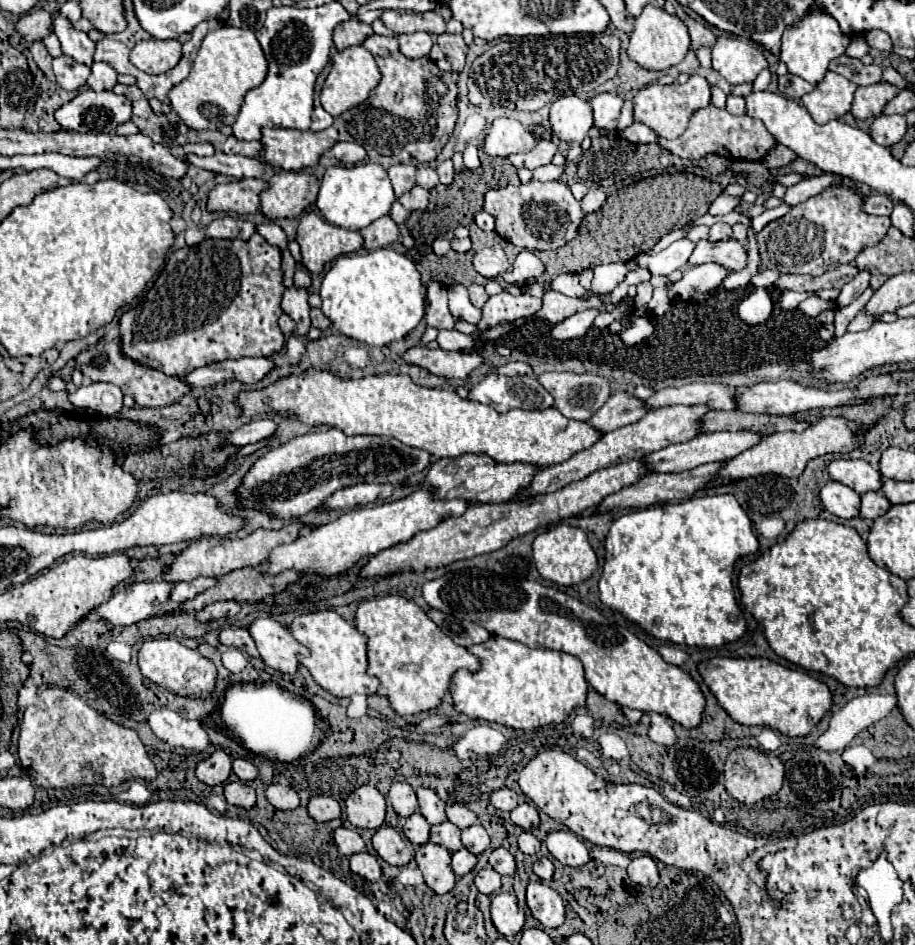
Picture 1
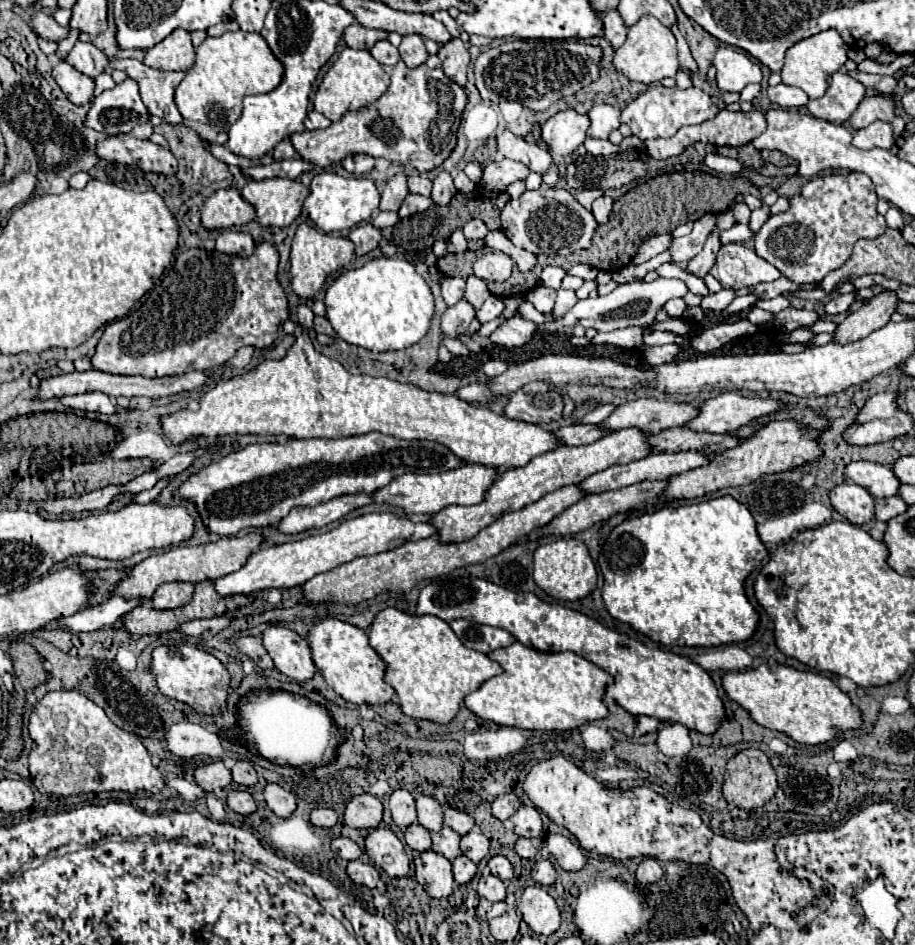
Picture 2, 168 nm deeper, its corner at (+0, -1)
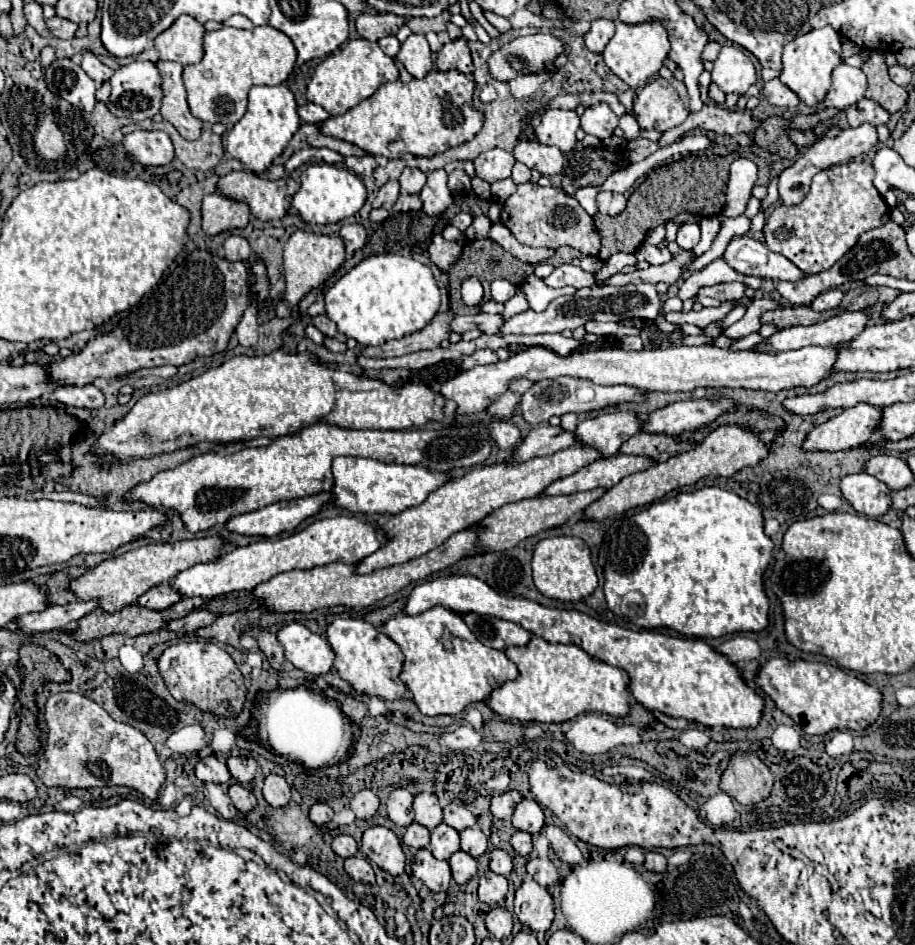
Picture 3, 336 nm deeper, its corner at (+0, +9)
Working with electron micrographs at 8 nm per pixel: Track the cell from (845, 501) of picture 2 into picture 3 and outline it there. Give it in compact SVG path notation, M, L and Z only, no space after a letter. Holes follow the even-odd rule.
M866 472L844 476L840 480L840 490L858 514L876 518L886 514L890 508L892 490L884 482Z

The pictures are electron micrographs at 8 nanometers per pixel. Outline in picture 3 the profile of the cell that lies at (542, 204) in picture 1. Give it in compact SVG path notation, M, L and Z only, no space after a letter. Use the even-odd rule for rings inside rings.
M534 182L518 184L518 190L504 202L500 220L516 236L516 240L526 246L542 246L552 250L560 246L572 246L588 256L596 256L600 250L600 236L592 216L578 204L574 196L568 196L562 188L542 188Z

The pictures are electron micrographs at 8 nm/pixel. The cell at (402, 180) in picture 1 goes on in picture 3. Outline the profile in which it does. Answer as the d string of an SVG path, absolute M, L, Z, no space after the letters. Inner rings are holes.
M388 180L380 188L380 192L378 192L376 200L372 202L372 206L374 208L386 208L386 210L390 210L394 206L394 202L398 200L398 196L400 196L400 182L398 180Z

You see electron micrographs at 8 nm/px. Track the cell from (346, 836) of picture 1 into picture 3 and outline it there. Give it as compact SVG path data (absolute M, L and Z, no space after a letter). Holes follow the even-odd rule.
M340 834L340 836L336 836L332 840L332 850L342 858L350 858L350 856L354 856L358 852L358 844L356 844L356 840L352 836Z

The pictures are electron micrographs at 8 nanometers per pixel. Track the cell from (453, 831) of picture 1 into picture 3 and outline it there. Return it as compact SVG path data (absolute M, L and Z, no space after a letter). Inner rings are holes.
M442 822L432 830L432 840L430 840L428 848L432 850L432 854L436 858L450 860L450 856L460 850L460 836L452 826Z

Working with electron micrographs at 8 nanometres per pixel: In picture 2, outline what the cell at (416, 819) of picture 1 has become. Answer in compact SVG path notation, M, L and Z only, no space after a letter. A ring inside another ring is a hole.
M414 822L406 828L404 838L406 838L406 844L414 852L426 852L430 848L430 832L424 826L420 826L418 822Z

